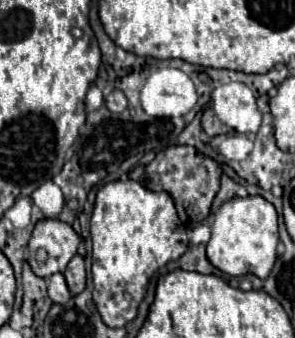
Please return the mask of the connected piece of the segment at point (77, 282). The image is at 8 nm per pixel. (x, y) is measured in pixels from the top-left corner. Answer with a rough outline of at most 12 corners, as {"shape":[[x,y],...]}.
{"shape":[[79,254],[63,272],[73,296],[85,288],[85,264]]}

